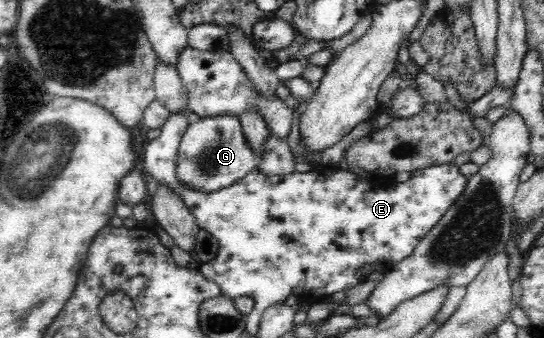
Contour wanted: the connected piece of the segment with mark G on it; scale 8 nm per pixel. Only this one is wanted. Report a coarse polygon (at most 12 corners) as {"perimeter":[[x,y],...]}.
{"perimeter":[[237,117],[198,118],[177,153],[179,183],[225,189],[254,170]]}

